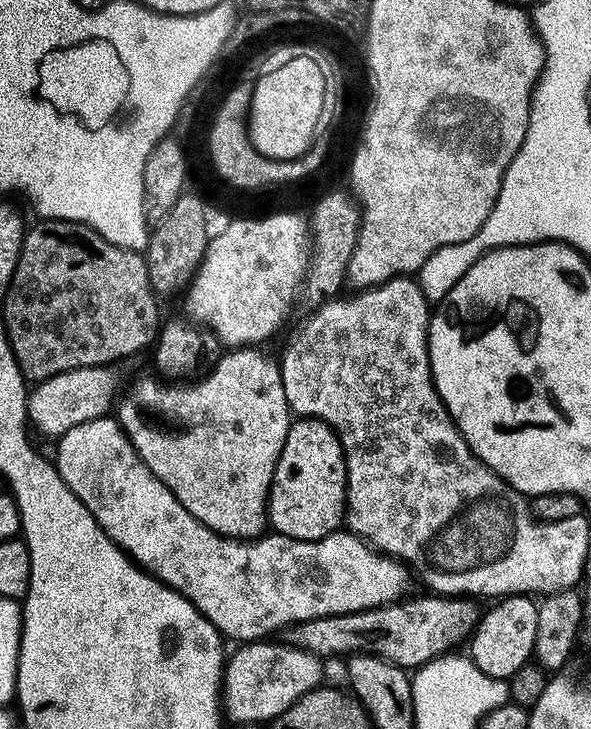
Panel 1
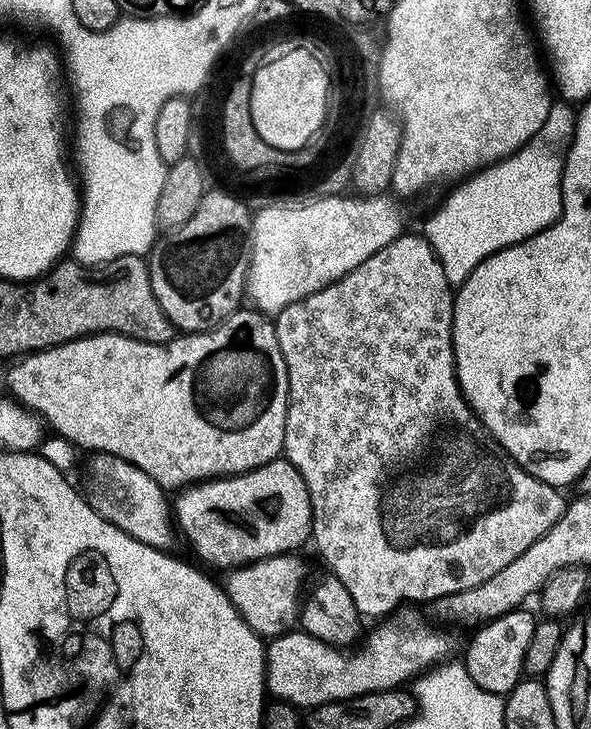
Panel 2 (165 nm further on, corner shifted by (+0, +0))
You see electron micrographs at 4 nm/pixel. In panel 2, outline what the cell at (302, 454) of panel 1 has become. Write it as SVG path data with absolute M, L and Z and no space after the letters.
M277 458L240 476L221 476L189 484L174 500L179 531L216 568L231 570L271 556L295 553L312 534L310 490L286 458Z

